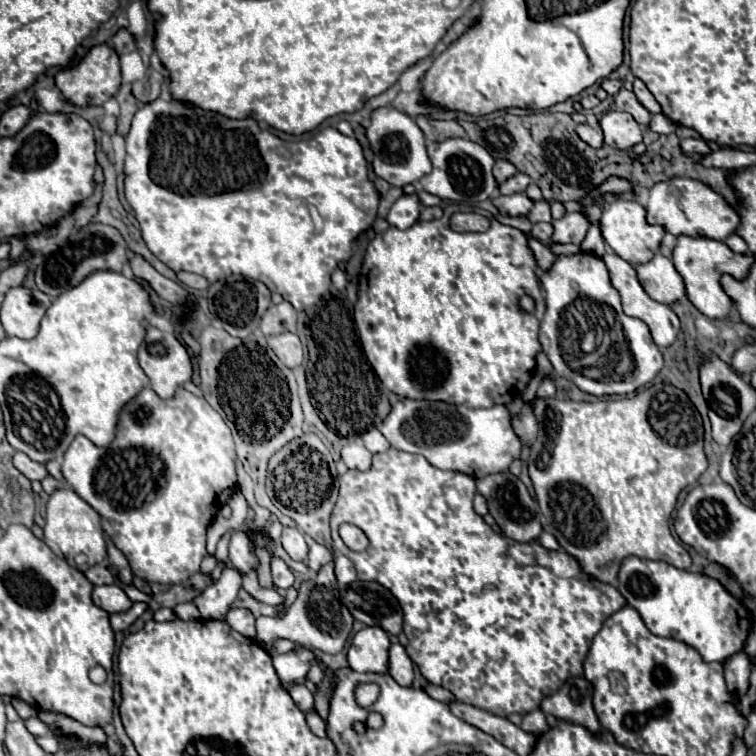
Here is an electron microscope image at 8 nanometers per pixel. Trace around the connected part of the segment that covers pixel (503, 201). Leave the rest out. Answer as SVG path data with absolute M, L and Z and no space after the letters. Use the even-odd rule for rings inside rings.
M517 192L517 194L499 194L497 198L493 198L495 208L505 214L505 216L527 216L529 210L533 208L533 200L527 198L527 194Z

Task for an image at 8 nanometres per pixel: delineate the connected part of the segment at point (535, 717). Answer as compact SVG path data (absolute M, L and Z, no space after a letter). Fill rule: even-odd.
M533 710L533 712L525 714L521 728L523 728L525 732L529 732L529 734L535 734L535 736L541 736L543 732L549 730L547 720L545 720L545 714L543 714L541 710Z

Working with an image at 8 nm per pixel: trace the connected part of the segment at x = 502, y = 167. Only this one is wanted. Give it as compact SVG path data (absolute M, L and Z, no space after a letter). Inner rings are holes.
M497 160L495 162L495 168L493 168L493 176L499 180L499 182L505 182L507 178L511 178L515 174L515 166L511 166L511 162L503 162L503 160Z

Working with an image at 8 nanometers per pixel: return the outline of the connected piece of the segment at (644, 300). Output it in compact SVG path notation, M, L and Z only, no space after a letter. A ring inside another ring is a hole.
M607 252L607 254L603 256L603 260L605 260L607 268L609 268L613 286L615 286L615 288L619 290L619 294L621 294L623 312L625 312L627 316L635 316L635 318L643 320L643 322L649 326L651 336L653 336L653 340L655 340L655 344L657 344L659 348L665 348L665 346L673 344L675 338L677 338L677 332L679 332L679 318L675 316L675 312L673 312L669 306L659 304L659 302L655 302L655 300L651 300L651 298L647 296L647 292L643 290L643 286L641 286L641 282L639 282L639 276L635 274L635 268L633 268L629 262L625 262L623 258L619 258L619 256L613 254L613 252Z

